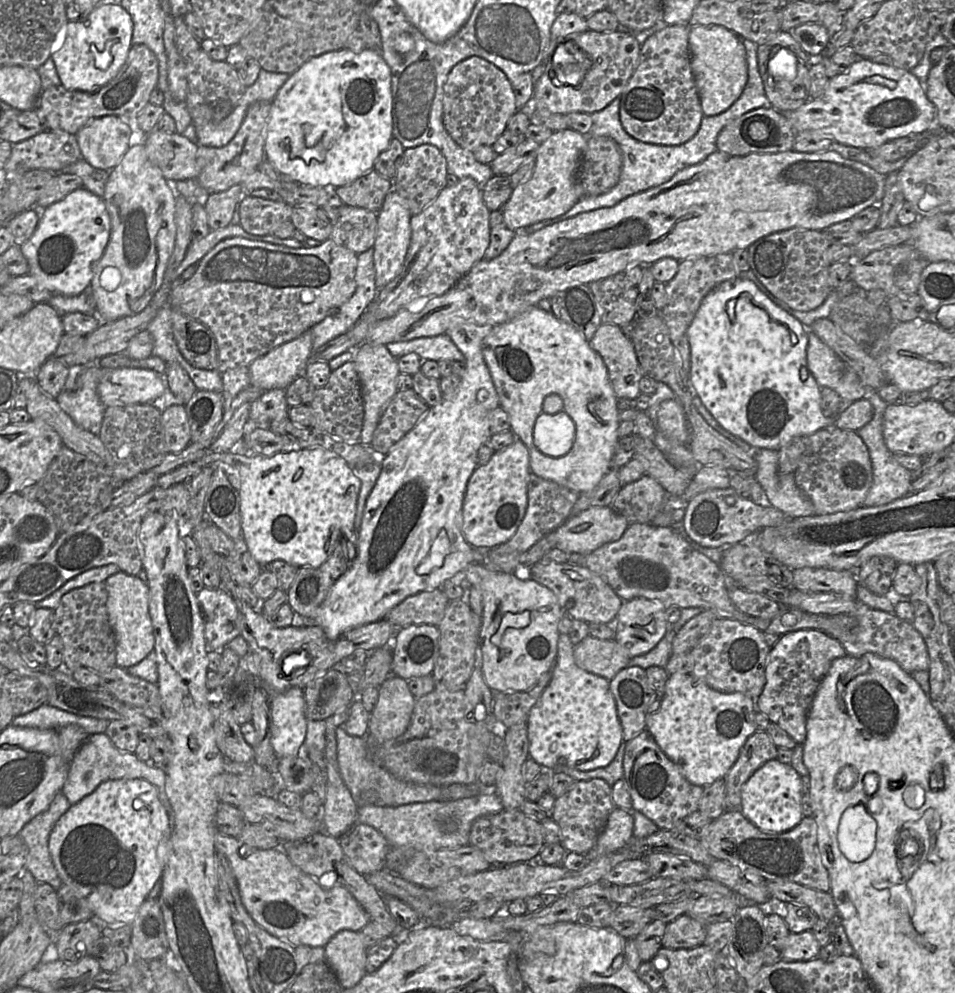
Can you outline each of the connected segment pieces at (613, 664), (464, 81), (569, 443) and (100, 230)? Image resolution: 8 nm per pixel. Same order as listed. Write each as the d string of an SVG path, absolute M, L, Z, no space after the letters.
M591 635L574 645L573 656L580 668L607 680L627 667L631 659L615 639L602 640Z
M470 56L458 62L449 72L443 88L443 123L460 147L473 152L482 145L492 146L517 109L511 82L491 62Z
M564 410L555 414L541 413L536 420L535 443L549 456L566 455L573 447L575 436L575 422Z
M79 187L63 199L40 211L40 219L30 239L20 246L29 265L29 273L52 294L75 296L86 291L94 276L95 267L102 257L111 232L111 218L105 200L84 187Z

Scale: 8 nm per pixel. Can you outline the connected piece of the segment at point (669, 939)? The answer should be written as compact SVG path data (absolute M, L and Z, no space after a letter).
M683 914L666 924L662 946L669 949L691 949L703 944L706 925Z

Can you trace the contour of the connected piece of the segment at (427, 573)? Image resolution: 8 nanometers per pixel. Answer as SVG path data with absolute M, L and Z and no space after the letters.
M467 321L447 330L445 334L465 356L466 372L459 388L453 394L443 395L442 401L431 406L422 419L385 454L381 473L366 501L355 561L334 583L317 615L307 619L295 612L292 626L320 626L330 640L337 640L348 630L383 619L408 596L438 588L468 564L484 564L492 548L472 547L466 541L462 532L462 506L468 481L479 466L478 450L492 436L490 413L500 406L482 351L483 340L494 326Z

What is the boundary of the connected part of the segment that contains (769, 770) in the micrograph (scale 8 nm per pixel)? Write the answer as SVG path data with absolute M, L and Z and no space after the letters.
M769 760L744 783L739 810L750 822L764 832L786 832L796 827L802 813L802 776L789 764Z

